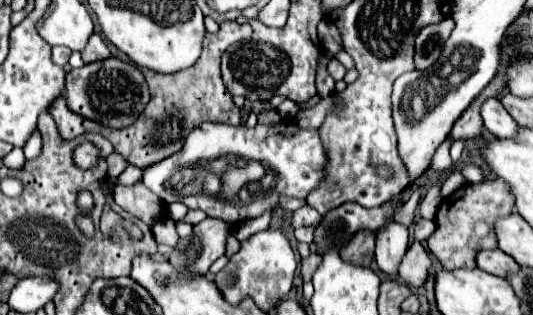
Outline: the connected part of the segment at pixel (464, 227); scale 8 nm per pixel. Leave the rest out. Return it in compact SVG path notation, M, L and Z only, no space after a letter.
M500 179L482 181L482 183L466 183L450 197L446 197L436 213L436 231L428 237L430 253L442 263L444 269L460 269L474 267L476 253L480 249L496 249L494 235L494 219L500 215L508 215L514 211L514 197L508 193L508 187Z

